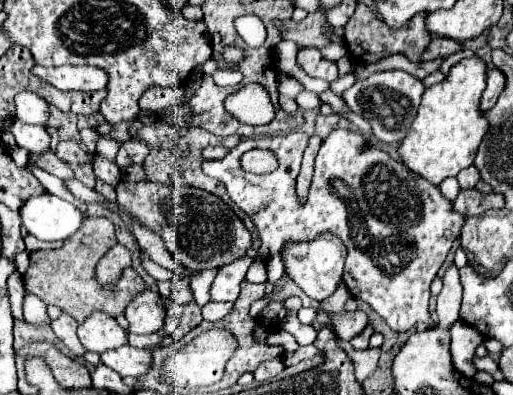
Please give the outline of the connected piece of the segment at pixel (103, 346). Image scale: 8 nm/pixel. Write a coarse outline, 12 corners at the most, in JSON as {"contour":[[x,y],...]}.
{"contour":[[93,313],[77,329],[87,351],[127,343],[111,315]]}

